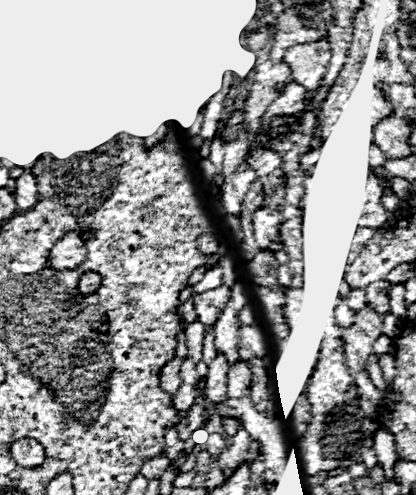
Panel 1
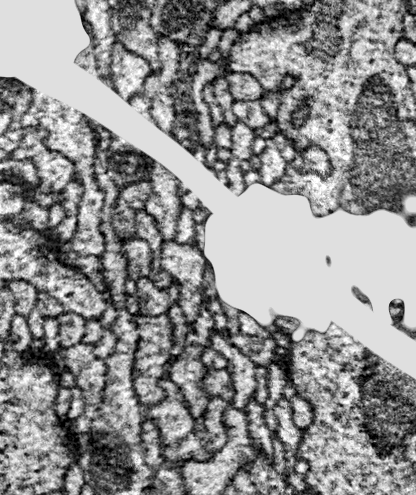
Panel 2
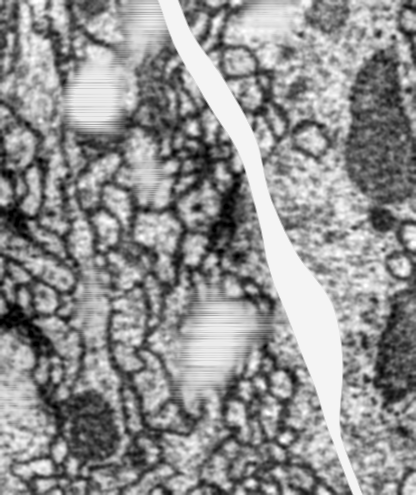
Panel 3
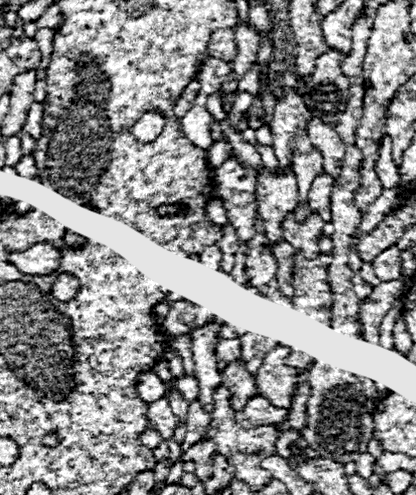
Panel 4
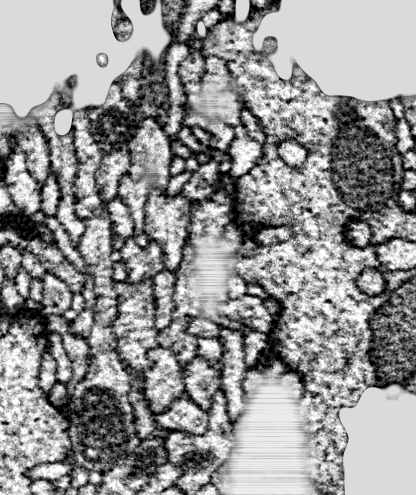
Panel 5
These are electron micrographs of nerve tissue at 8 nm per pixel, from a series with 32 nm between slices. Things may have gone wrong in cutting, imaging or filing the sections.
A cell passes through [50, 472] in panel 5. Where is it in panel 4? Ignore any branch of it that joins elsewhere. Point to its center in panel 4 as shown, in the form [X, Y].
[392, 463]

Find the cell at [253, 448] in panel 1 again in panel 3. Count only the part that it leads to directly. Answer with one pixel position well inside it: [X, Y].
[215, 473]

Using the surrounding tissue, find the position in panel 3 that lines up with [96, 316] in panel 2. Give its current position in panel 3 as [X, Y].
[69, 290]

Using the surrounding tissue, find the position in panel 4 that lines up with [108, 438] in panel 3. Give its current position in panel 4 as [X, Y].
[325, 433]

